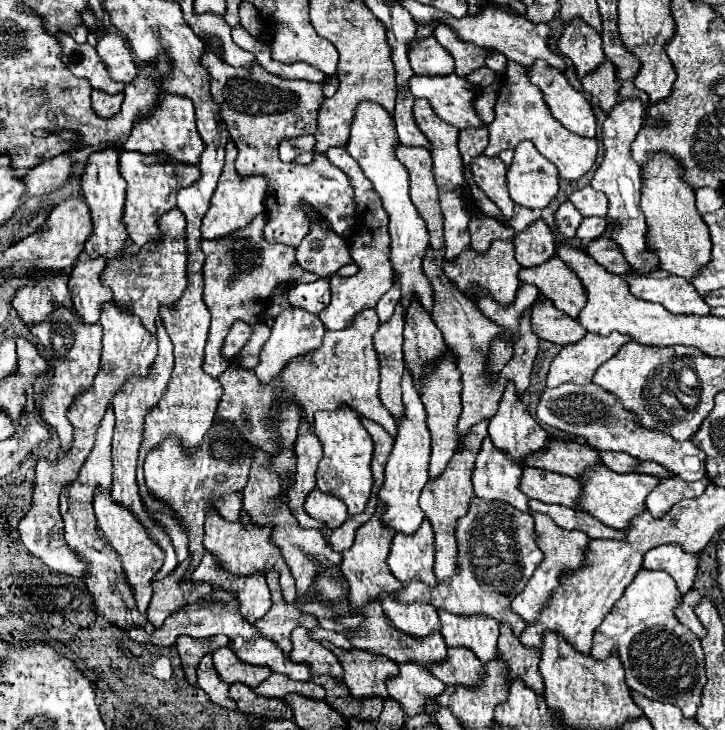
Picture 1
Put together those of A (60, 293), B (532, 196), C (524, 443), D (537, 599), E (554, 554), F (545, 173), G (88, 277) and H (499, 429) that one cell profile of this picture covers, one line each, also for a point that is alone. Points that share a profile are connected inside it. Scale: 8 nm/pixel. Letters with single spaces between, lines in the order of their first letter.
A
B F
C H
D E
G

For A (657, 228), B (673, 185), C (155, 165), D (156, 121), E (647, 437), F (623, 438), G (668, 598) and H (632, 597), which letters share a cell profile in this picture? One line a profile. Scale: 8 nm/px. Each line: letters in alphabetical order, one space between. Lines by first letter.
A B
C
D
E F
G H

